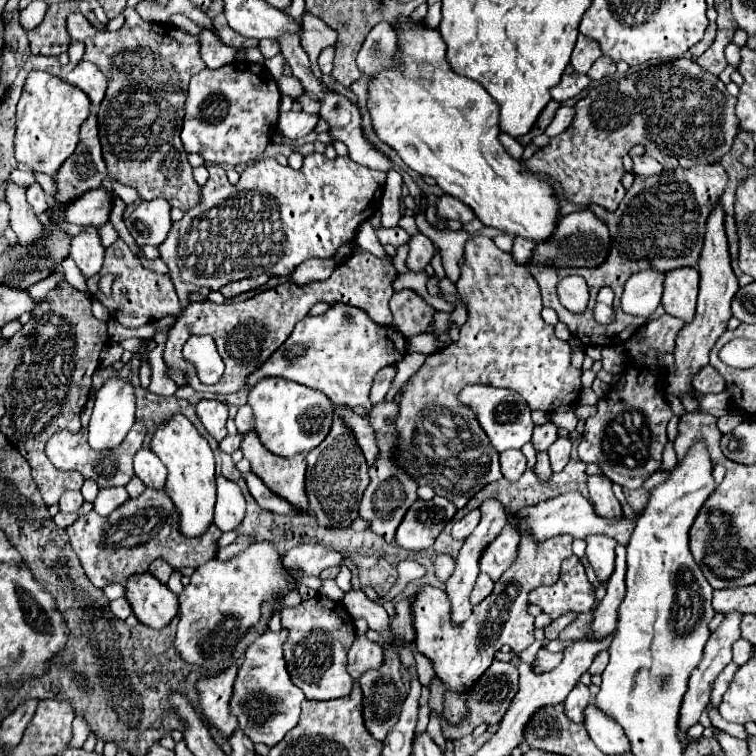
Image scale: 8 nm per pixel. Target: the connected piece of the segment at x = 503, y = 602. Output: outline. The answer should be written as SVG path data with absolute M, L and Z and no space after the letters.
M525 531L521 535L513 565L499 577L499 581L495 581L497 597L489 595L479 605L475 605L471 617L459 627L453 627L449 623L449 599L439 587L421 585L417 589L411 603L415 645L423 655L427 655L433 661L437 677L447 687L445 717L451 723L457 723L465 717L467 709L463 693L481 677L481 673L485 673L485 669L491 665L495 651L499 651L503 645L509 645L515 653L519 653L535 641L533 639L535 617L527 613L529 607L527 597L535 587L553 585L559 579L561 561L573 555L571 543L573 537L569 535L557 535L551 537L549 541L535 541L533 535Z

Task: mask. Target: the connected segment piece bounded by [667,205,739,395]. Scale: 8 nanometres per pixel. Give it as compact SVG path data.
M715 205L715 209L709 215L707 223L707 233L705 233L705 247L701 251L699 259L699 299L697 299L697 313L695 319L687 325L683 325L681 333L677 335L675 341L675 367L677 371L667 377L667 393L671 395L681 395L689 393L691 389L691 379L693 375L709 363L709 351L715 345L715 341L725 333L727 321L731 317L731 297L737 291L737 277L733 275L731 269L731 259L729 259L729 247L727 247L727 237L725 237L725 227L723 227L723 209L721 205Z

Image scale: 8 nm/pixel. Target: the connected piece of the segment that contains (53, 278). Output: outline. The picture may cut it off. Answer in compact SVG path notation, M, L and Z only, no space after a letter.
M62 269L52 273L46 279L34 284L29 288L29 293L34 299L43 299L47 296L48 292L53 289L59 280L64 276Z

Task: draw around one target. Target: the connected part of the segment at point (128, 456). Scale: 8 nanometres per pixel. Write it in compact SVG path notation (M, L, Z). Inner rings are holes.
M135 423L131 427L131 431L127 433L125 441L113 449L113 451L95 451L87 445L87 429L83 427L79 433L69 433L69 431L61 431L55 433L45 447L47 457L53 461L53 465L61 471L79 471L85 475L85 479L93 479L97 481L97 485L103 487L117 487L117 485L127 485L133 477L133 455L137 449L141 449L145 437L145 427L141 423Z

